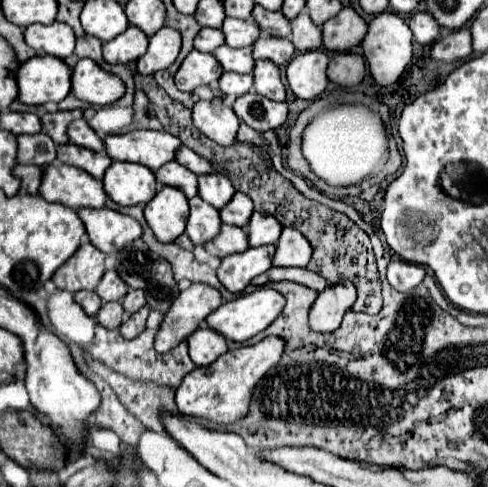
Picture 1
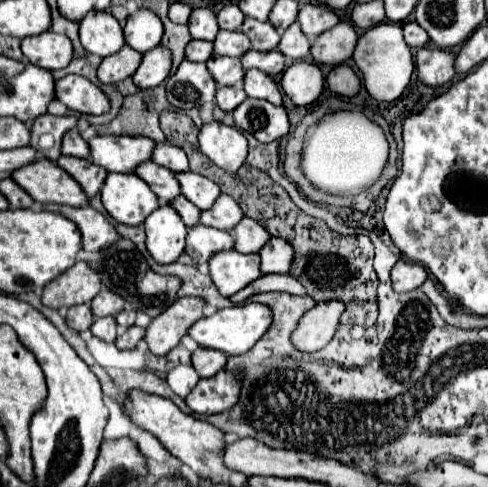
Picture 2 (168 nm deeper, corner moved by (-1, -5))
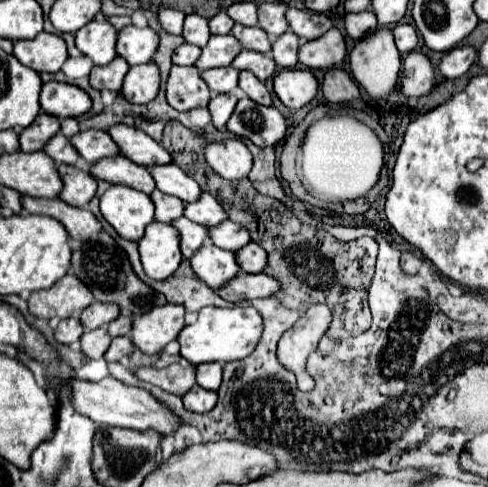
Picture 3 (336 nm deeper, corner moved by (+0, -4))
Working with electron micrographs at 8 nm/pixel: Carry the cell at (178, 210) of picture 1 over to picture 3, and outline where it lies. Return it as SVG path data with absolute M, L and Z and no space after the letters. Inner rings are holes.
M153 221L139 239L139 253L145 273L151 279L165 279L181 263L181 237L171 223Z

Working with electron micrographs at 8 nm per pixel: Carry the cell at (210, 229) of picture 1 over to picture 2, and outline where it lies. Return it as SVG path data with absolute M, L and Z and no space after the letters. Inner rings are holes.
M180 196L180 198L174 198L174 202L170 202L170 206L180 214L180 218L182 218L182 222L188 226L188 228L192 228L194 224L198 224L198 216L200 216L200 210L192 204L192 202L188 202L184 196Z

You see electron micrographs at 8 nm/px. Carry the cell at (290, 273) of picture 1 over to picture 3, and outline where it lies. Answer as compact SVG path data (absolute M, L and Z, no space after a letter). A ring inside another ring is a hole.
M239 273L239 277L235 277L233 281L227 281L219 289L221 297L229 303L237 303L243 299L255 299L255 297L271 297L279 291L281 291L281 283L267 273L257 273L257 275Z

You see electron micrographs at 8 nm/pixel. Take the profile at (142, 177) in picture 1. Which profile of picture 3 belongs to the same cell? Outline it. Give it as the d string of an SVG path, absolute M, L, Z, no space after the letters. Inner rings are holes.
M111 185L101 195L101 213L105 221L129 241L139 241L143 237L145 227L153 221L153 211L155 205L149 195L125 185Z

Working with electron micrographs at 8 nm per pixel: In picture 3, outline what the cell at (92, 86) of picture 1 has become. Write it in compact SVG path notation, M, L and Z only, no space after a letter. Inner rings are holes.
M49 81L41 91L41 109L57 117L79 117L91 111L91 97L77 85Z

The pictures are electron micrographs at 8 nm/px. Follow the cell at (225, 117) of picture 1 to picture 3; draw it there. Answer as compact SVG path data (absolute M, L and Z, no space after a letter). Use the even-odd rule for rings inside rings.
M241 139L211 141L205 147L205 159L225 179L247 177L253 157Z

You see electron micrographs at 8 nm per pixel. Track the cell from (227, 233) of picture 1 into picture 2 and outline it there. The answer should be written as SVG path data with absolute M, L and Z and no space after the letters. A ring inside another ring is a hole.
M202 224L192 226L186 236L186 252L196 264L204 264L210 260L214 252L232 250L234 238L230 232L218 228L206 228Z

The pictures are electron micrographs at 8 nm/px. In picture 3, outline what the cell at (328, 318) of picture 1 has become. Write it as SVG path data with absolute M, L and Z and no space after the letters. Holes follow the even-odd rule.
M311 305L301 319L283 333L277 349L279 361L297 373L297 383L301 391L313 387L313 379L305 373L305 361L311 351L317 349L321 337L329 329L331 311L327 305Z

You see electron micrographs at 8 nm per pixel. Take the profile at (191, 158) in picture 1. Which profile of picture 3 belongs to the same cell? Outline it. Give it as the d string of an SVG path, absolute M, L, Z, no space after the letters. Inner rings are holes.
M113 125L109 135L121 145L121 155L129 157L131 161L153 167L153 165L167 165L173 161L171 153L165 151L157 141L153 141L147 133L139 129L129 129L127 125Z

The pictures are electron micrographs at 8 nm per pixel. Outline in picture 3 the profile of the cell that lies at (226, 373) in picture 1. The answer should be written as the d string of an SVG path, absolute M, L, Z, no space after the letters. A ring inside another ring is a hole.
M193 385L185 395L183 395L183 405L185 409L189 411L195 411L195 413L205 413L205 411L211 411L217 403L217 393L215 391L207 391L199 385Z

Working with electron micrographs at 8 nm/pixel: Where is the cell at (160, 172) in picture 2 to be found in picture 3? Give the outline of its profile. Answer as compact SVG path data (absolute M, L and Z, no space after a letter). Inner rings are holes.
M127 157L101 159L95 165L91 165L91 173L97 179L105 179L109 183L123 183L123 185L139 189L147 195L151 195L155 191L155 181L153 181L153 175L149 173L149 169L133 163Z

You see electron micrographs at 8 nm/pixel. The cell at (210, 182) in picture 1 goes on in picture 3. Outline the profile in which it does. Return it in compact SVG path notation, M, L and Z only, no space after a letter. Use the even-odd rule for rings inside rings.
M175 163L169 165L157 165L157 167L149 167L153 179L157 181L157 189L167 193L167 195L175 195L185 203L197 201L199 195L203 193L201 187L197 185L197 181L193 177L189 177L185 171L181 171Z

